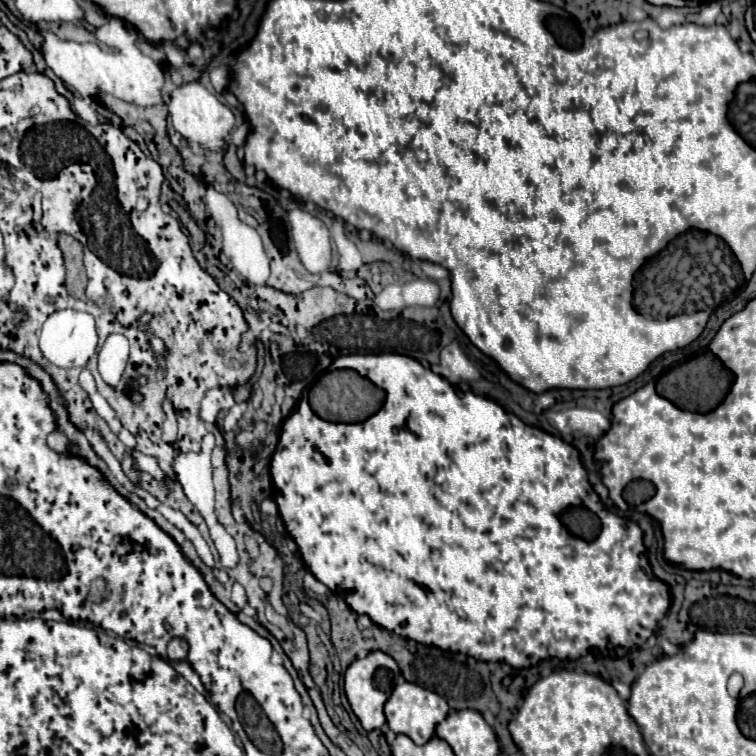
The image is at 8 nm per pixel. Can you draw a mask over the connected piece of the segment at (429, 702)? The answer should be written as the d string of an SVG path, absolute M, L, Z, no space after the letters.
M412 682L398 684L384 706L390 730L396 734L406 734L418 746L426 744L434 736L434 726L446 718L448 710L450 710L448 702L442 696L438 696L436 692L430 692L418 684L412 684Z

